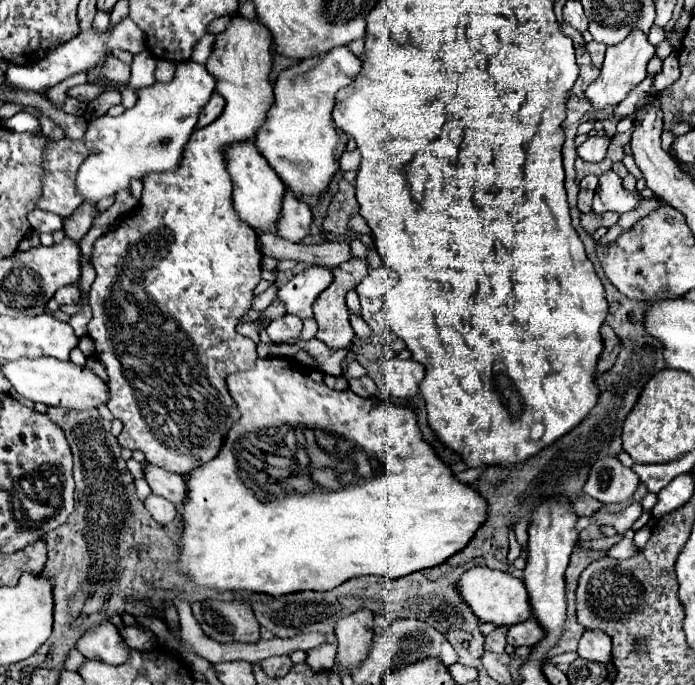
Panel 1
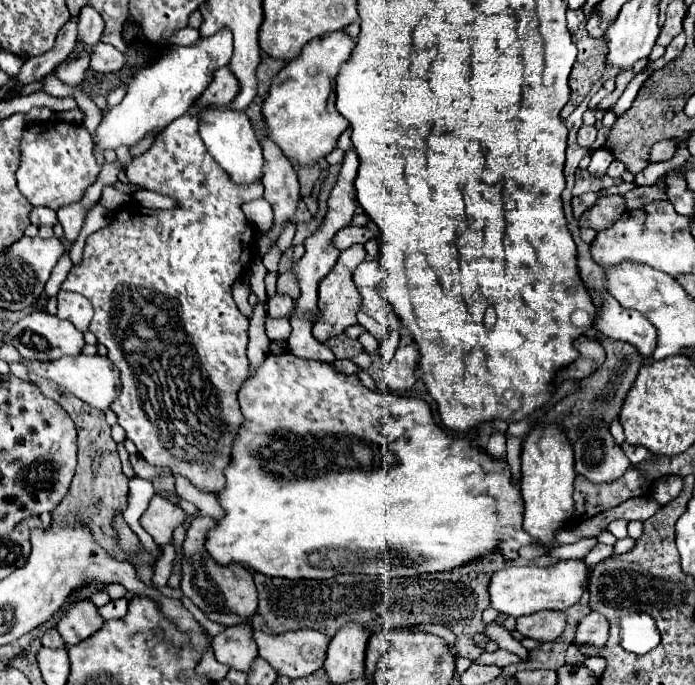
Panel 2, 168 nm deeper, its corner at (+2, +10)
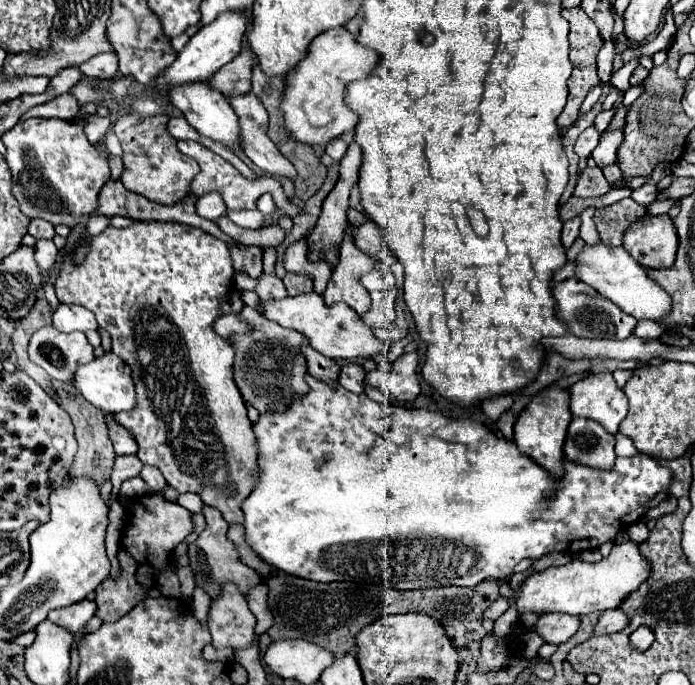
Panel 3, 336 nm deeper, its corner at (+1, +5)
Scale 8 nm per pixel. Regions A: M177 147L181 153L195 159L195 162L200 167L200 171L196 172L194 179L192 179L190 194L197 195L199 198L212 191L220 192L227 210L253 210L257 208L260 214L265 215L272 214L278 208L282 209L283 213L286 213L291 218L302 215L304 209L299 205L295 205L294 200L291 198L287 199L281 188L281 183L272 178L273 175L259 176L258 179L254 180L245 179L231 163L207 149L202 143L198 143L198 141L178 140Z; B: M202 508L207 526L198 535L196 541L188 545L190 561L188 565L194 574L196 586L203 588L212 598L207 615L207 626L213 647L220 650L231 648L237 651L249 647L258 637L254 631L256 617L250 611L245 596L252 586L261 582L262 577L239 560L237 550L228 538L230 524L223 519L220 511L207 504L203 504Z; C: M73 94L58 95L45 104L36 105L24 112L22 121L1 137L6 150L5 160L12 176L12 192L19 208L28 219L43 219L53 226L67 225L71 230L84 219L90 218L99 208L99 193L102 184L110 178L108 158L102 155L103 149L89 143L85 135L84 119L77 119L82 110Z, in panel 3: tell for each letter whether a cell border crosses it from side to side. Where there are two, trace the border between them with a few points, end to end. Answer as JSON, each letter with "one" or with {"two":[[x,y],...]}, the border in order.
{"A":{"two":[[256,207],[255,201],[264,192],[271,196],[278,207]]},"B":{"two":[[244,597],[232,584],[226,584],[221,592],[212,599]]},"C":{"two":[[76,118],[64,119],[35,116],[22,120]]}}

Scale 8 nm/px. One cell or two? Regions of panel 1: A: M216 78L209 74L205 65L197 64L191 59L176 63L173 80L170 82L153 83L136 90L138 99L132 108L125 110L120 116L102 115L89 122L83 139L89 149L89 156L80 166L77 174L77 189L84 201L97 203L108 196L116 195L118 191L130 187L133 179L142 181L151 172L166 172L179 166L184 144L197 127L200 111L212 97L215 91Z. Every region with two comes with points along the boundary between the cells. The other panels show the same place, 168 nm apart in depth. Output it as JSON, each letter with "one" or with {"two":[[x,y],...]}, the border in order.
{"A":"one"}

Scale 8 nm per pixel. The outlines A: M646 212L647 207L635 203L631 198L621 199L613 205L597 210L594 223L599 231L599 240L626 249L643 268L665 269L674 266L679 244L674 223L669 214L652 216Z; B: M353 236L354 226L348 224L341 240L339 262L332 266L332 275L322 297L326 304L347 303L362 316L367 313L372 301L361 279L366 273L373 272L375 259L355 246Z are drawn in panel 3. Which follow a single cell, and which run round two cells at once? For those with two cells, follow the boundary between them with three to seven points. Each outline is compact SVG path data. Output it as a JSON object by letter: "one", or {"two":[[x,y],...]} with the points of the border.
{"A":{"two":[[645,213],[626,229],[622,237],[622,246]]},"B":"one"}

